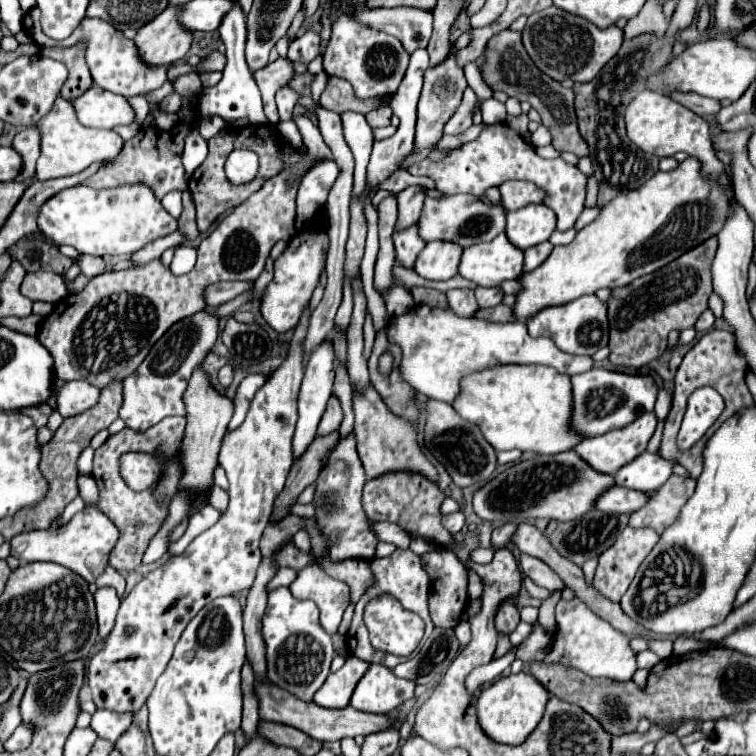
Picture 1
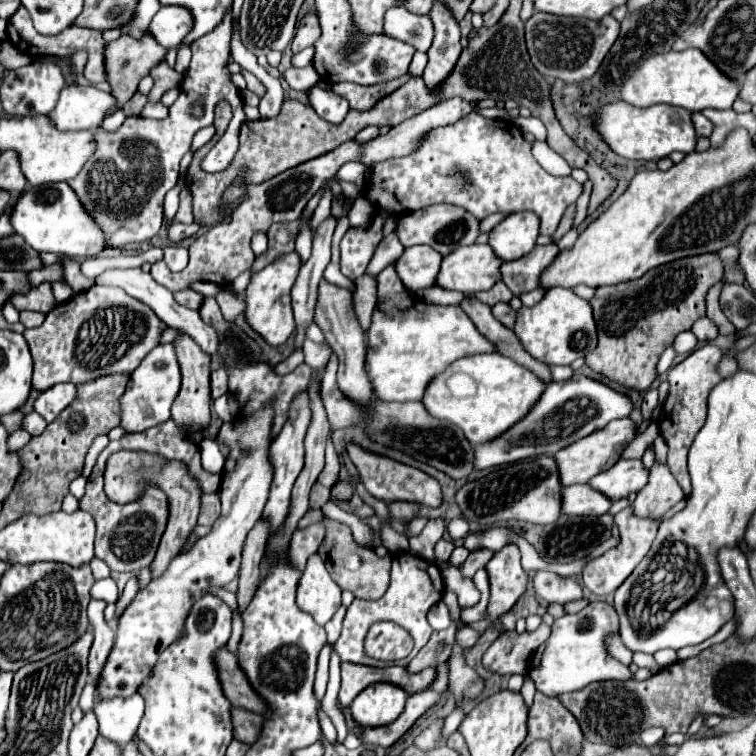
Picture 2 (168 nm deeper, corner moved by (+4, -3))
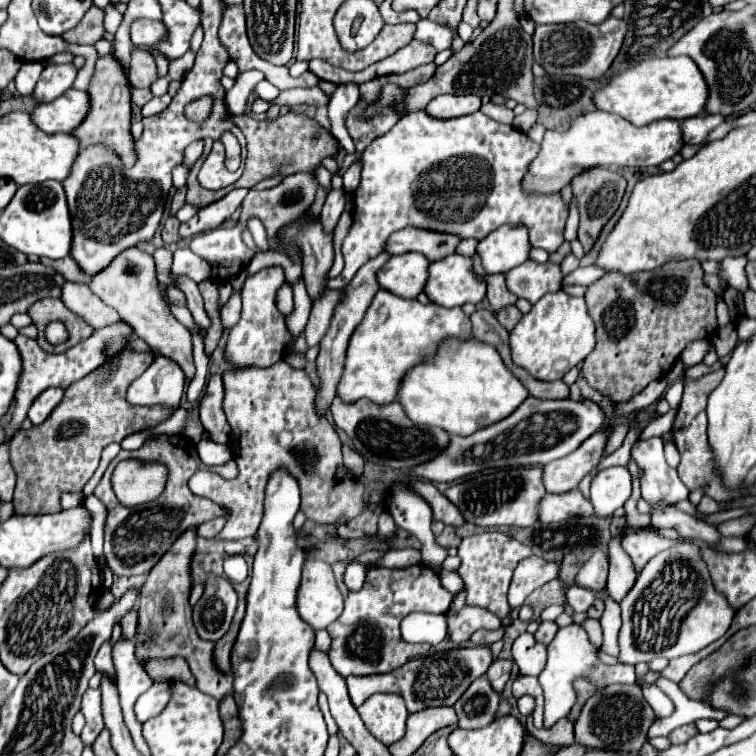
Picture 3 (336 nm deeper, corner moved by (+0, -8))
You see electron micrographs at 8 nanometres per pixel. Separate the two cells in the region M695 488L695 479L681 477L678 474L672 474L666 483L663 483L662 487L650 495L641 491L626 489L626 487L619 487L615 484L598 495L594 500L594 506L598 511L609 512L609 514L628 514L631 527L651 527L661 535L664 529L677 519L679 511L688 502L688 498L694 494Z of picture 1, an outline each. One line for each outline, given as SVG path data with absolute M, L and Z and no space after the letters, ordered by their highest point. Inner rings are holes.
M672 474L662 487L649 495L646 504L630 514L629 524L635 528L651 527L661 535L677 519L695 488L695 479Z
M614 485L608 487L594 500L594 506L598 511L609 514L628 514L637 511L639 507L647 503L649 495L641 491L633 491L626 487Z

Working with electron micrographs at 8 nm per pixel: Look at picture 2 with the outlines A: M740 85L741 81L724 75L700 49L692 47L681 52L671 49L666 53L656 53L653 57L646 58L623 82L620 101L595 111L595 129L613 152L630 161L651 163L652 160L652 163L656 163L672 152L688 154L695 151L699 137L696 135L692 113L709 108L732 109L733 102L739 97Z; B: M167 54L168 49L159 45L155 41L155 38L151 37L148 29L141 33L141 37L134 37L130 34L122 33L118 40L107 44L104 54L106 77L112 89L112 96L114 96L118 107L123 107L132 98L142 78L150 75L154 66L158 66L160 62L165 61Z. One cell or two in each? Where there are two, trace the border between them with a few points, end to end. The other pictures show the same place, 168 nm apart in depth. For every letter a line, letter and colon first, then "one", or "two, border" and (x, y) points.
A: two, border (621, 100), (643, 108), (657, 103), (675, 105), (685, 108), (691, 113)
B: one

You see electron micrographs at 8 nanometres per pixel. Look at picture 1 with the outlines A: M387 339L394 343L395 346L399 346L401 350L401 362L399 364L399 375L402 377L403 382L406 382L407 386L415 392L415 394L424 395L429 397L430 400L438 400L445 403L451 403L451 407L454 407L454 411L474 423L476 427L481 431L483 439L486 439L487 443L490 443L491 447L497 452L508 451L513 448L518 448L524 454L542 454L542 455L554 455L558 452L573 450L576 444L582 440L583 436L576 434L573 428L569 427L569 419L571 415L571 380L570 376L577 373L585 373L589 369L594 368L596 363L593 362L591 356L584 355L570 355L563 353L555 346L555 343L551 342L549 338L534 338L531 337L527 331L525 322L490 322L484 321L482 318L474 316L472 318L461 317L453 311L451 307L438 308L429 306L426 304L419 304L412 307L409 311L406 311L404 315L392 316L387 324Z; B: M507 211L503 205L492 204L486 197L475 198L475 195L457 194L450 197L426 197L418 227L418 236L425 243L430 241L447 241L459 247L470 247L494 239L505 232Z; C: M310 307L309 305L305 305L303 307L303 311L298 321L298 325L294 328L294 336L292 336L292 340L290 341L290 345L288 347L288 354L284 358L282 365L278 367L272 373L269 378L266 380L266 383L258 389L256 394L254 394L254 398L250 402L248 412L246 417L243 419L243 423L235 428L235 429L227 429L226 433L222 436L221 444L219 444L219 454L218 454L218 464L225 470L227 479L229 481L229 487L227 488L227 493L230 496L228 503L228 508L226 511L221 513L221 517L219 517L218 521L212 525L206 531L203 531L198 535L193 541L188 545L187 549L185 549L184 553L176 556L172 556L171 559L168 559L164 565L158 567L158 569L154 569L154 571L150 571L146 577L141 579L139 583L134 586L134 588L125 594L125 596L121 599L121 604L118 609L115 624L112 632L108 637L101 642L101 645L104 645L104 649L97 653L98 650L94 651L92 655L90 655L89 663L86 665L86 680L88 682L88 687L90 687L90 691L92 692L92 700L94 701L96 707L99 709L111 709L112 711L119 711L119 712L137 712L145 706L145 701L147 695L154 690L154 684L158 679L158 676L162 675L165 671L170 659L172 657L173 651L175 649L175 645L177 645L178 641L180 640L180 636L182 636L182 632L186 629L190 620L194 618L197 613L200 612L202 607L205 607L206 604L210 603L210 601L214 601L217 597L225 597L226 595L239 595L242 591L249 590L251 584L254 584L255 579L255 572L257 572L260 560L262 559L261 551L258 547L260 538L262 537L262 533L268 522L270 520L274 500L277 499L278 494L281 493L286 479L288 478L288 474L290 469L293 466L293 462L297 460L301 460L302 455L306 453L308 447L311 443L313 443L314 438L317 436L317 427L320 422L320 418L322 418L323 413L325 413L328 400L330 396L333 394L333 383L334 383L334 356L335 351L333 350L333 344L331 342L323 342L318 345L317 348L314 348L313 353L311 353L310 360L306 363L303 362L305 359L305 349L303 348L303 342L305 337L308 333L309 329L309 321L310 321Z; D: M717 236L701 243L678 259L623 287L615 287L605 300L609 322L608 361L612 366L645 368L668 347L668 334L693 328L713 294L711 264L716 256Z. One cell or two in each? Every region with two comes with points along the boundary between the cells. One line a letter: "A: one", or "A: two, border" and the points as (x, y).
A: two, border (569, 376), (543, 364), (495, 364), (465, 374), (459, 380), (458, 392), (451, 402)
B: one
C: two, border (305, 363), (296, 401), (297, 418), (293, 437), (290, 440), (290, 449), (294, 460)
D: one

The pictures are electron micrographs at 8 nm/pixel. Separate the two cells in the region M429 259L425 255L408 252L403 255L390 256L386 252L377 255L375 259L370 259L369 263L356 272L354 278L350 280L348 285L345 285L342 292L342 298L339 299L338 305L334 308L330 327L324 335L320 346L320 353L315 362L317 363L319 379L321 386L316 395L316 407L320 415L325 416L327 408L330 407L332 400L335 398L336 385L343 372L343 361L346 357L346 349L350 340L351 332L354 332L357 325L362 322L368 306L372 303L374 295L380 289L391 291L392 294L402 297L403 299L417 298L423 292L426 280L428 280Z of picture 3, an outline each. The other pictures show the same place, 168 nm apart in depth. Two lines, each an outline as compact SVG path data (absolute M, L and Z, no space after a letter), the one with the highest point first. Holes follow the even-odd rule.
M384 251L381 255L377 255L375 259L370 259L369 263L364 264L364 266L356 272L354 278L350 280L350 283L345 285L343 290L341 290L342 298L339 299L338 305L334 308L334 313L330 320L330 327L321 343L319 343L320 353L317 359L315 359L318 368L317 373L319 374L319 379L321 379L321 386L319 387L320 389L319 392L317 392L315 400L320 415L325 416L327 408L330 407L332 400L335 398L335 389L338 380L340 380L340 376L342 376L343 361L346 357L346 349L351 332L354 332L357 325L362 322L362 318L368 310L368 306L372 303L374 295L381 289L378 285L376 274L389 259L390 254L386 254Z
M416 252L390 256L376 274L378 285L403 299L417 298L428 280L430 262L425 255Z

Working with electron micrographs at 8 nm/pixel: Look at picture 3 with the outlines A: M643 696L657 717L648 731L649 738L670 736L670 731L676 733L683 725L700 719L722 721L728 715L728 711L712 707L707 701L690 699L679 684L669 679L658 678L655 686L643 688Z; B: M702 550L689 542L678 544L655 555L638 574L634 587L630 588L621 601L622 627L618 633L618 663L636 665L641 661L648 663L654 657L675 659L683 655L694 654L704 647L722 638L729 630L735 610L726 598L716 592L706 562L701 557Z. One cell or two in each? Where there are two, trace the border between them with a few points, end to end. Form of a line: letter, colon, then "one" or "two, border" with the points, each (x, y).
A: two, border (655, 685), (671, 700), (674, 707), (667, 716), (657, 718)
B: one

